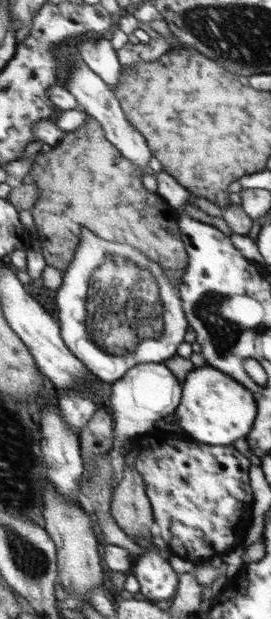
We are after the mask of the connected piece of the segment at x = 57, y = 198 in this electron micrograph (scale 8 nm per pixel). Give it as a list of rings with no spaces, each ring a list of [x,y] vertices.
[[[91,115],[84,126],[69,131],[64,140],[50,152],[40,152],[29,178],[41,188],[39,201],[32,213],[49,264],[68,272],[81,248],[83,232],[90,228],[103,239],[131,244],[130,246],[140,249],[146,256],[159,262],[180,292],[181,278],[186,274],[190,264],[190,254],[186,249],[180,222],[182,214],[166,200],[166,197],[153,193],[145,185],[146,173],[144,168],[130,160],[121,148],[109,139],[103,124]]]

